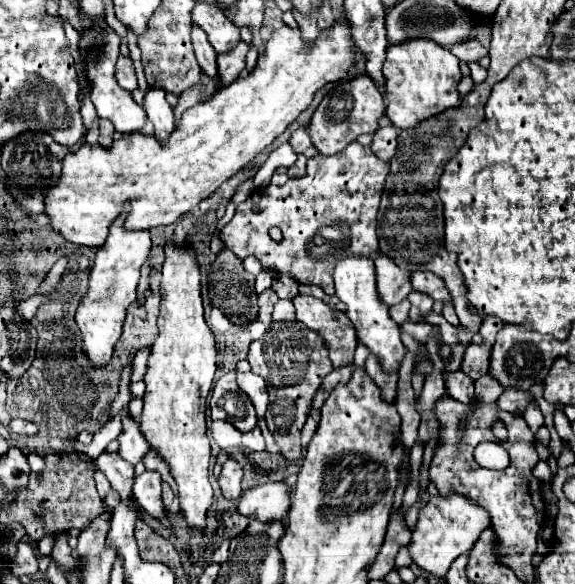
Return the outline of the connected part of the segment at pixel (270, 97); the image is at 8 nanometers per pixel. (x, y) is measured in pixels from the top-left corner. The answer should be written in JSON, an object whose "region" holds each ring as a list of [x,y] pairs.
{"region":[[[337,25],[329,37],[317,37],[309,43],[301,39],[297,29],[281,27],[267,41],[265,55],[259,57],[257,67],[245,79],[237,79],[231,85],[219,89],[211,101],[203,101],[187,109],[165,145],[159,145],[155,137],[147,137],[143,133],[131,133],[127,137],[121,137],[111,147],[91,147],[85,143],[77,153],[69,153],[63,159],[63,173],[45,195],[45,215],[51,219],[53,229],[71,243],[101,247],[107,239],[109,225],[121,215],[125,203],[129,203],[131,207],[123,221],[125,229],[143,231],[175,223],[201,199],[209,197],[225,179],[229,179],[247,163],[251,163],[259,151],[269,147],[273,139],[279,137],[287,129],[287,125],[293,123],[299,113],[309,107],[313,93],[319,87],[343,79],[347,69],[355,61],[351,47],[353,39],[349,35],[349,29],[341,25]]]}

